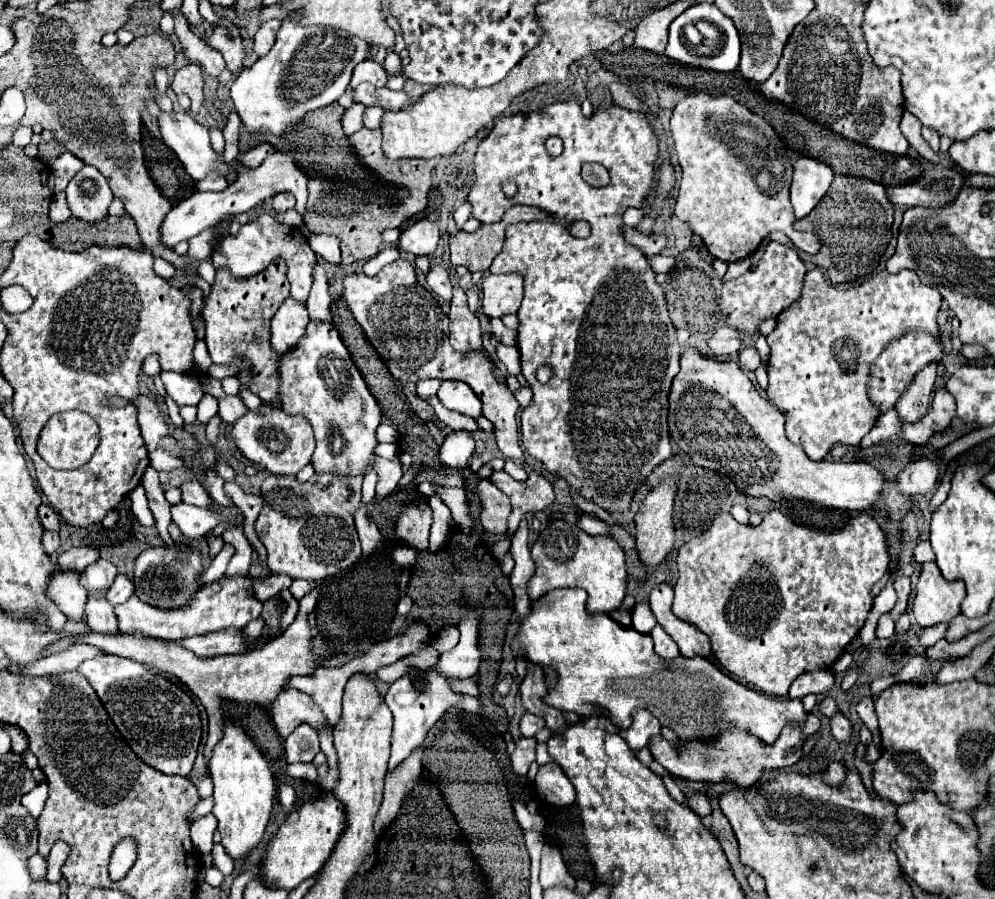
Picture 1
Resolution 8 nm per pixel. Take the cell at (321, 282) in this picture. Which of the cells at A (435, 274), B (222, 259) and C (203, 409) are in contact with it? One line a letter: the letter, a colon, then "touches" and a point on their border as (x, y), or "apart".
A: apart
B: touches (312, 283)
C: apart

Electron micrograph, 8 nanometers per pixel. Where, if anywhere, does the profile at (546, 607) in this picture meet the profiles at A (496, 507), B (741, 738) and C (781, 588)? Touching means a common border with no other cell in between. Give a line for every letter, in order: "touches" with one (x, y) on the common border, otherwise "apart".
A: apart
B: touches (749, 733)
C: touches (768, 693)

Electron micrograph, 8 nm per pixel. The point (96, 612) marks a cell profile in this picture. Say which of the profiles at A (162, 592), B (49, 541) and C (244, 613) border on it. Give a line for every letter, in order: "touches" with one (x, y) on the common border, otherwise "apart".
A: apart
B: apart
C: touches (117, 620)

